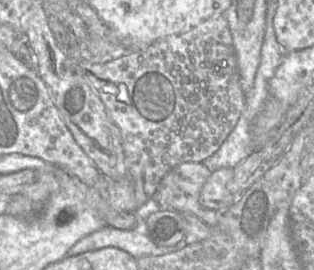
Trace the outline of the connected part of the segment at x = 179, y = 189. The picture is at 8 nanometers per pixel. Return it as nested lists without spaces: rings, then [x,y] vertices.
[[[203,162],[182,163],[161,179],[152,198],[154,198],[161,209],[175,210],[180,213],[193,213],[213,228],[218,224],[223,211],[208,209],[199,200],[202,187],[211,174],[212,172]]]

